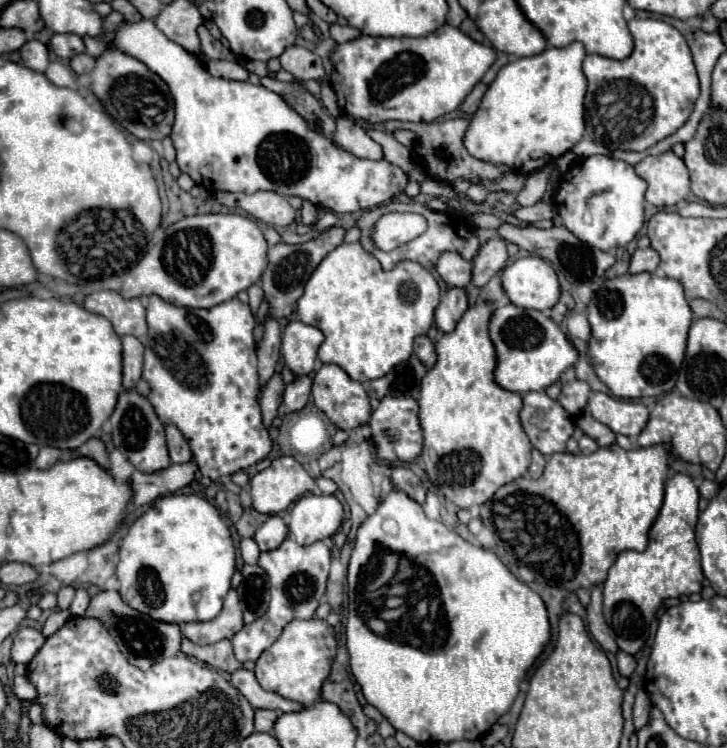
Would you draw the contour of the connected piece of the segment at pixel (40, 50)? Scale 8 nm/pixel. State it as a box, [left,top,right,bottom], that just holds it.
[20,40,48,72]

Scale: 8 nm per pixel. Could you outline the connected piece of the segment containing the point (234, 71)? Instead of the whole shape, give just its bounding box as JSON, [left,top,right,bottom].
[208,60,248,80]

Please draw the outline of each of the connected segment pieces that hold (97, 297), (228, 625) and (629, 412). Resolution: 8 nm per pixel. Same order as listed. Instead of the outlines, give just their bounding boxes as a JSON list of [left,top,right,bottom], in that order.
[[84,290,146,336],[182,590,244,644],[588,392,648,438]]

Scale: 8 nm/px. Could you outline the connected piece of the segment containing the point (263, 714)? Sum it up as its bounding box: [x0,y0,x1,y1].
[254,710,278,732]

